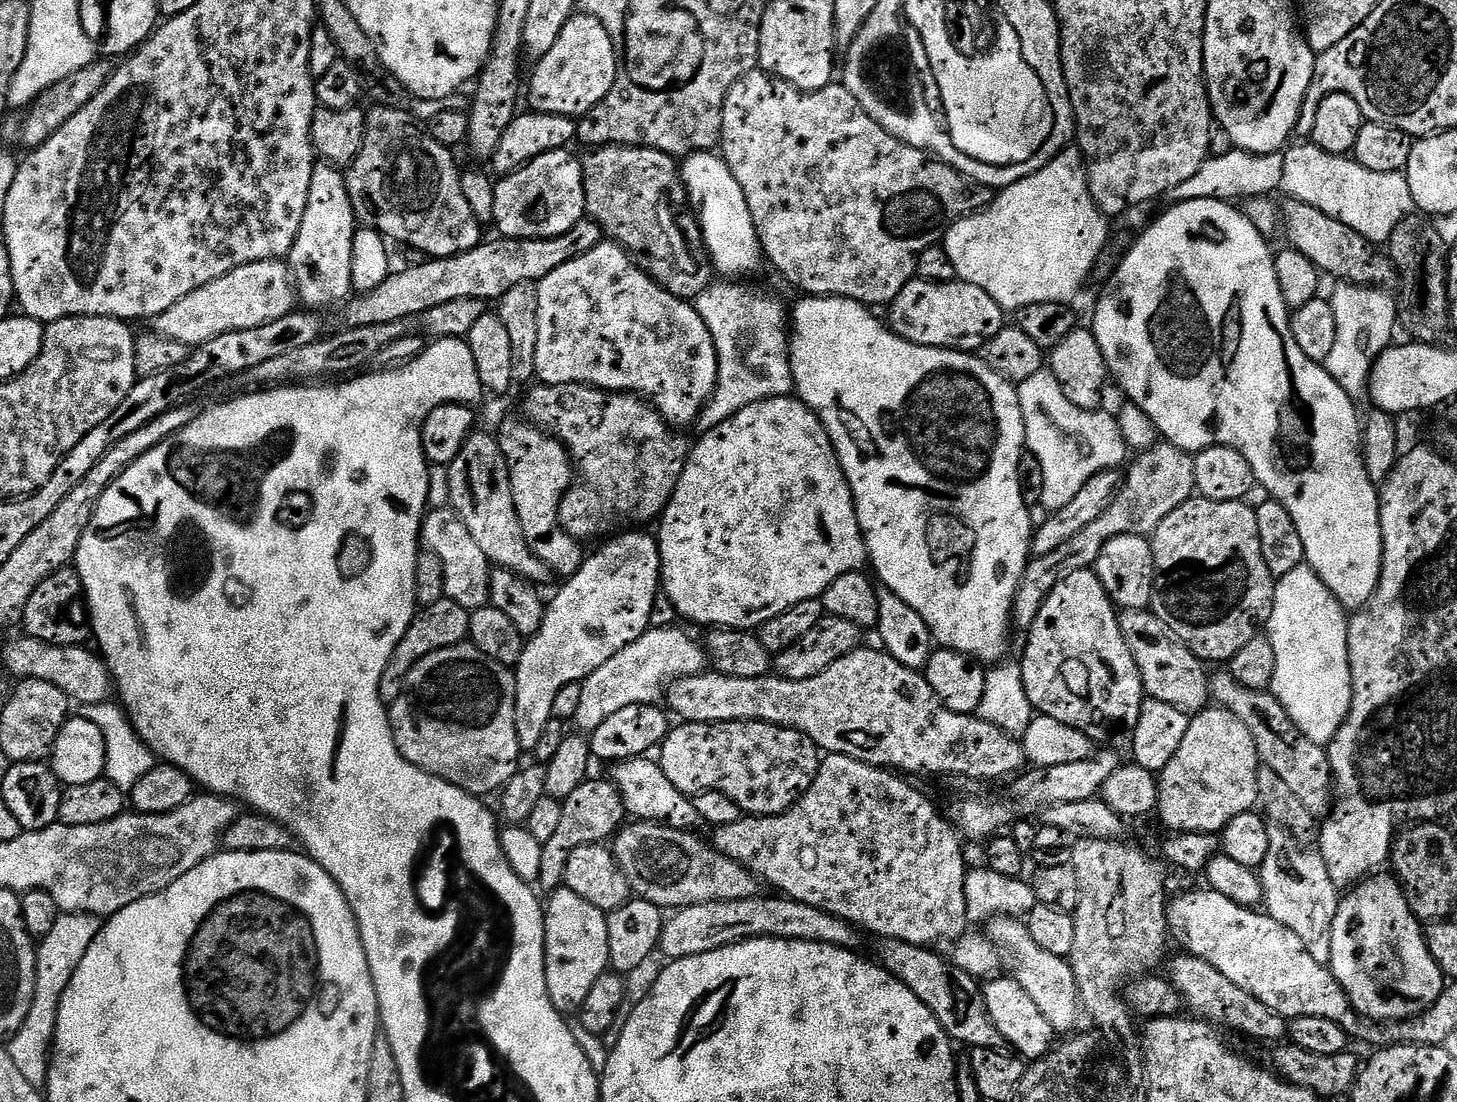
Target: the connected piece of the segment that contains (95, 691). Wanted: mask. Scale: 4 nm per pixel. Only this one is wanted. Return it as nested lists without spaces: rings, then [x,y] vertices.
[[[27,634],[21,640],[12,640],[4,648],[4,664],[8,672],[16,676],[17,681],[41,680],[50,682],[50,686],[58,686],[69,701],[81,704],[106,704],[113,699],[114,681],[108,665],[95,651],[87,652],[84,646],[67,648],[57,644],[47,644]]]

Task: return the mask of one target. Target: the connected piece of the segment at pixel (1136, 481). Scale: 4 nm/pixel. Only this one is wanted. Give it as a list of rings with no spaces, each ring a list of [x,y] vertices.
[[[1157,442],[1152,448],[1141,451],[1132,465],[1129,463],[1128,476],[1123,477],[1120,492],[1114,502],[1100,517],[1094,518],[1086,530],[1078,530],[1066,546],[1058,546],[1054,554],[1037,556],[1029,559],[1024,577],[1020,579],[1020,589],[1016,592],[1016,600],[1012,603],[1011,623],[1023,630],[1031,629],[1037,614],[1042,610],[1044,599],[1048,597],[1052,587],[1061,580],[1083,568],[1091,569],[1102,554],[1102,546],[1110,542],[1110,538],[1119,536],[1148,536],[1178,506],[1193,499],[1196,489],[1195,459],[1189,453],[1175,448],[1167,442]]]

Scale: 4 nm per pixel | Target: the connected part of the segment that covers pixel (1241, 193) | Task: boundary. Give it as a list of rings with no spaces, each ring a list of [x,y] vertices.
[[[1231,151],[1224,152],[1221,156],[1209,155],[1198,170],[1198,174],[1186,178],[1186,182],[1182,182],[1182,186],[1174,186],[1174,190],[1167,192],[1167,199],[1172,202],[1182,200],[1243,202],[1251,196],[1272,196],[1281,191],[1282,173],[1286,167],[1283,151],[1271,152],[1270,154]]]

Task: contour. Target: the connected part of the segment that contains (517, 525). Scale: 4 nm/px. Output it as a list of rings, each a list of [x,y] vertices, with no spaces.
[[[473,431],[458,458],[447,465],[448,496],[456,507],[455,515],[466,526],[466,530],[470,530],[470,538],[478,542],[478,550],[486,554],[488,561],[495,567],[509,568],[511,572],[519,573],[520,564],[535,565],[537,559],[522,534],[522,522],[518,522],[508,463],[497,437],[487,436],[480,431]]]

